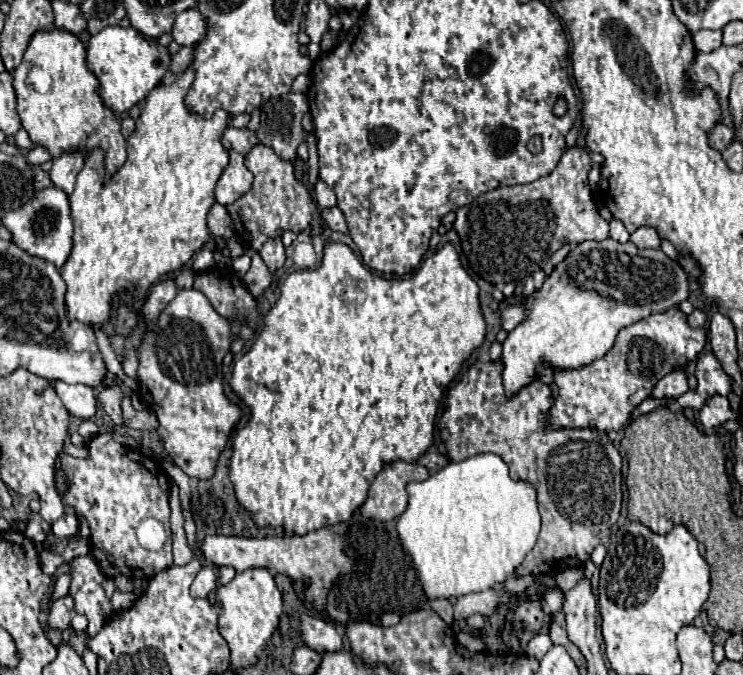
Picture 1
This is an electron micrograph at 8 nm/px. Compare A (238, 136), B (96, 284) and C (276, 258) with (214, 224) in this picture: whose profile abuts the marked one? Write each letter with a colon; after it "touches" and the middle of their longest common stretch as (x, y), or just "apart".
A: apart
B: touches (206, 221)
C: apart

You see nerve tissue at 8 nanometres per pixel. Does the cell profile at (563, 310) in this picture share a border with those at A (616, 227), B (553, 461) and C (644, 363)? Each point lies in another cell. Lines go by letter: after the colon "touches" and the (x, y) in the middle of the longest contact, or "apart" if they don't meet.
A: touches (617, 240)
B: touches (503, 383)
C: touches (615, 339)

